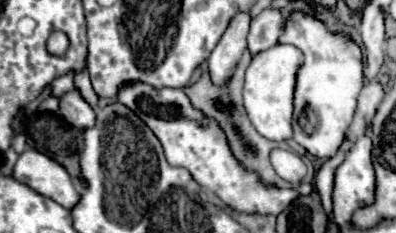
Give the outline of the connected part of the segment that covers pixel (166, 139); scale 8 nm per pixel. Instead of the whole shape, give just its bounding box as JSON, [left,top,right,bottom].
[118,81,300,215]

